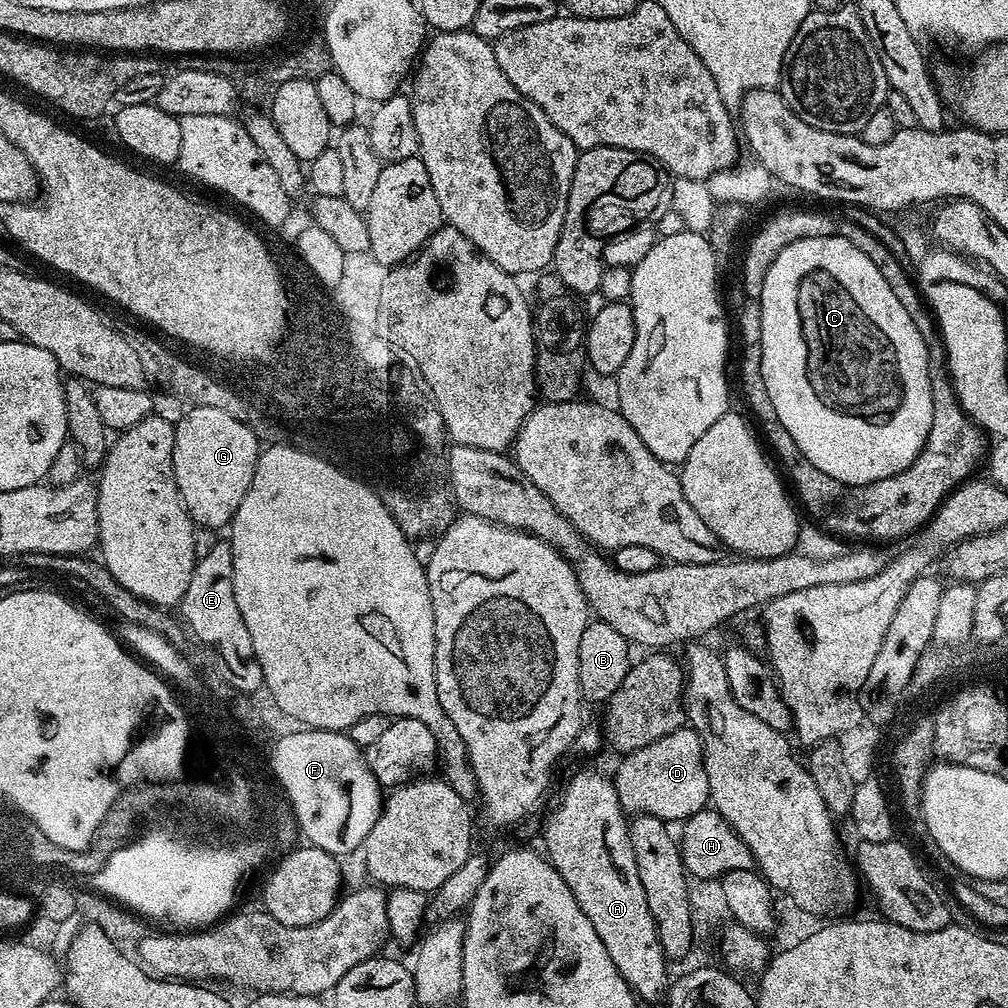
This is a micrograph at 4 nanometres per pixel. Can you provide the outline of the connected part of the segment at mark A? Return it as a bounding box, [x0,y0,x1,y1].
[543,772,670,1001]

